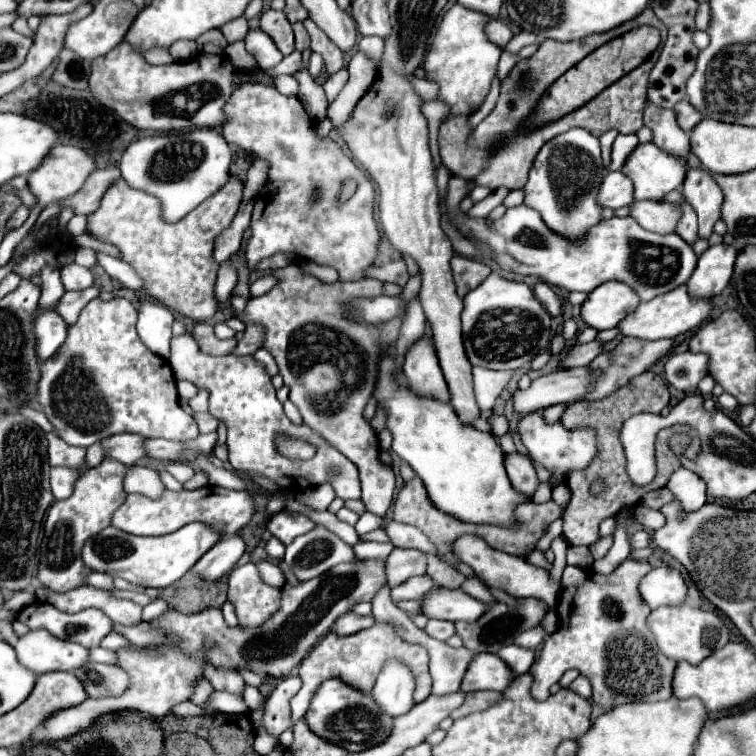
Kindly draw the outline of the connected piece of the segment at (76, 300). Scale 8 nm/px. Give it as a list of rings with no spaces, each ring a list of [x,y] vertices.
[[[90,286],[90,288],[86,288],[86,290],[66,292],[66,294],[62,296],[62,300],[58,302],[56,310],[58,310],[58,314],[66,320],[66,324],[72,326],[72,324],[78,320],[80,310],[82,310],[90,300],[98,298],[98,294],[100,294],[100,288],[96,288],[96,286]]]

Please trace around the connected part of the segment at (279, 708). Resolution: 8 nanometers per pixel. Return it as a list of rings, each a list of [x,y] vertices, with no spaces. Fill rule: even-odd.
[[[290,675],[281,680],[266,700],[262,728],[278,738],[284,730],[290,728],[290,708],[288,700],[301,688],[302,682],[298,676]]]

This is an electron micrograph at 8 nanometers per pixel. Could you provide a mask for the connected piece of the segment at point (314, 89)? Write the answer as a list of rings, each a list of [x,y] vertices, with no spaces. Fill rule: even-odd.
[[[306,70],[296,72],[294,74],[300,82],[300,90],[298,90],[298,98],[304,102],[304,110],[310,112],[310,116],[320,122],[326,118],[326,108],[328,108],[328,100],[324,94],[324,88],[320,84],[316,84],[310,74]]]

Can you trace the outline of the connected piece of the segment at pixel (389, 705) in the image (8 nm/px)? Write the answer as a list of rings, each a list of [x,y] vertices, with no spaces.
[[[388,660],[382,668],[370,696],[378,702],[378,708],[392,718],[406,714],[412,708],[414,676],[410,668],[398,660]]]

